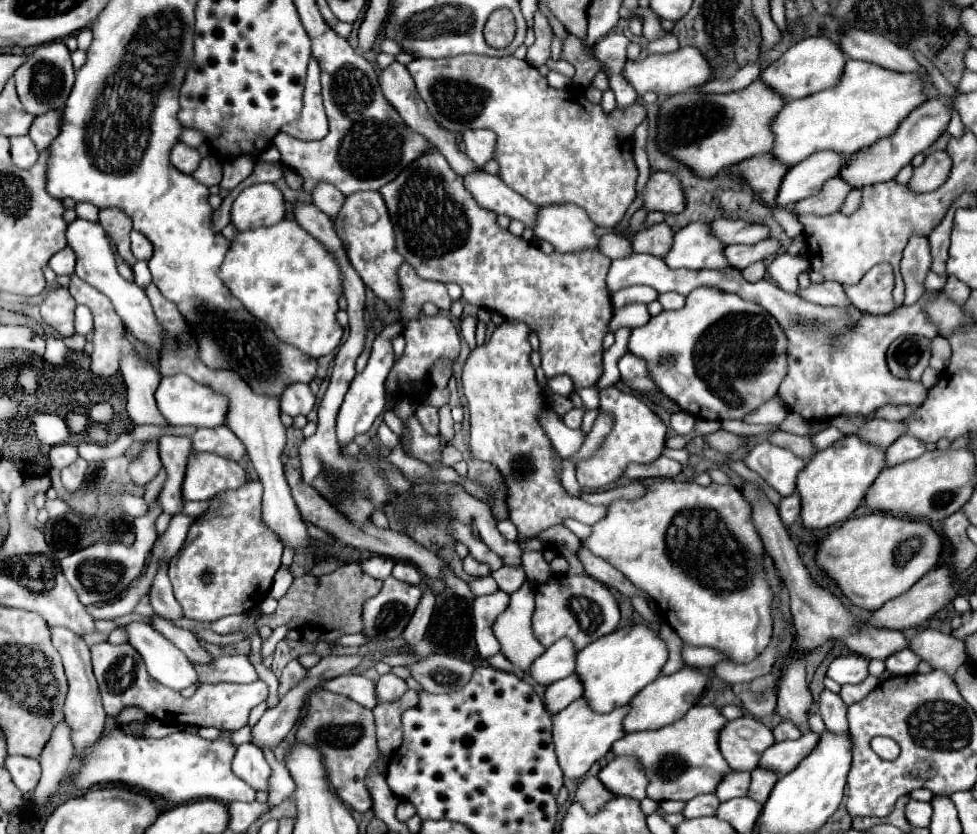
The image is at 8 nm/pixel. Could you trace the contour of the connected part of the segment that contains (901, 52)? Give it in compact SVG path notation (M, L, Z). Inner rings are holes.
M847 27L847 31L843 31L839 41L841 49L849 59L877 63L885 69L901 73L911 73L911 71L925 73L925 69L913 59L908 48L899 47L893 41L883 39L883 35L875 35L873 31L859 31L855 27Z

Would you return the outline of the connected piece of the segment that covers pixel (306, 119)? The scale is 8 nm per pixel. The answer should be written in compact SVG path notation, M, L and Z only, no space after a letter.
M315 59L309 61L307 67L307 81L305 81L305 93L303 93L303 109L299 113L299 119L285 123L281 127L291 137L303 139L303 141L317 141L323 139L329 131L325 109L321 103L321 85L319 85L319 65Z

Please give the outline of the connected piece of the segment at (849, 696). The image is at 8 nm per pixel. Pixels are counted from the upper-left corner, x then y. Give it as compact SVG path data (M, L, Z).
M869 675L863 683L859 685L843 685L841 687L841 699L847 703L847 705L853 705L853 703L859 703L865 699L865 695L869 695L875 687L879 685L879 677L873 677Z

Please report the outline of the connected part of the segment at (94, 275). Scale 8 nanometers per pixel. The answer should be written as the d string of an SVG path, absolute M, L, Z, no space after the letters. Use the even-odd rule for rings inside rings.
M75 219L73 223L69 223L67 227L67 241L69 241L69 247L77 253L77 267L75 267L75 273L77 277L81 277L83 281L87 281L89 285L97 287L101 293L105 293L115 311L119 313L119 317L123 319L125 327L139 339L143 341L145 345L153 347L155 351L161 351L161 327L153 315L153 307L145 295L145 291L141 287L137 287L135 283L129 283L125 281L119 273L117 273L117 265L115 265L115 253L107 241L107 235L103 231L103 227L99 223L89 223L85 219Z

